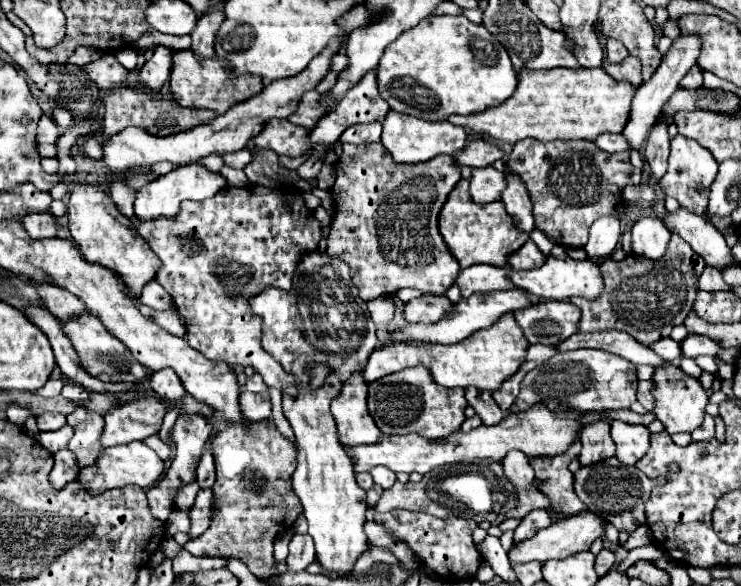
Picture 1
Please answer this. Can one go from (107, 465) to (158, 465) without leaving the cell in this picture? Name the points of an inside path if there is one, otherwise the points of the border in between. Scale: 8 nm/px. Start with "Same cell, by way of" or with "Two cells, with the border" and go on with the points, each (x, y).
Same cell, by way of (133, 465)

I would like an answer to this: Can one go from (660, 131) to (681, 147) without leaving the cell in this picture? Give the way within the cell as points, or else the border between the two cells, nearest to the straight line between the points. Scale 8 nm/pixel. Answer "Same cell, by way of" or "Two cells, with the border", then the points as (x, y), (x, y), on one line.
Two cells, with the border (657, 183), (659, 179), (666, 173), (668, 167), (668, 158), (671, 152), (671, 139)

